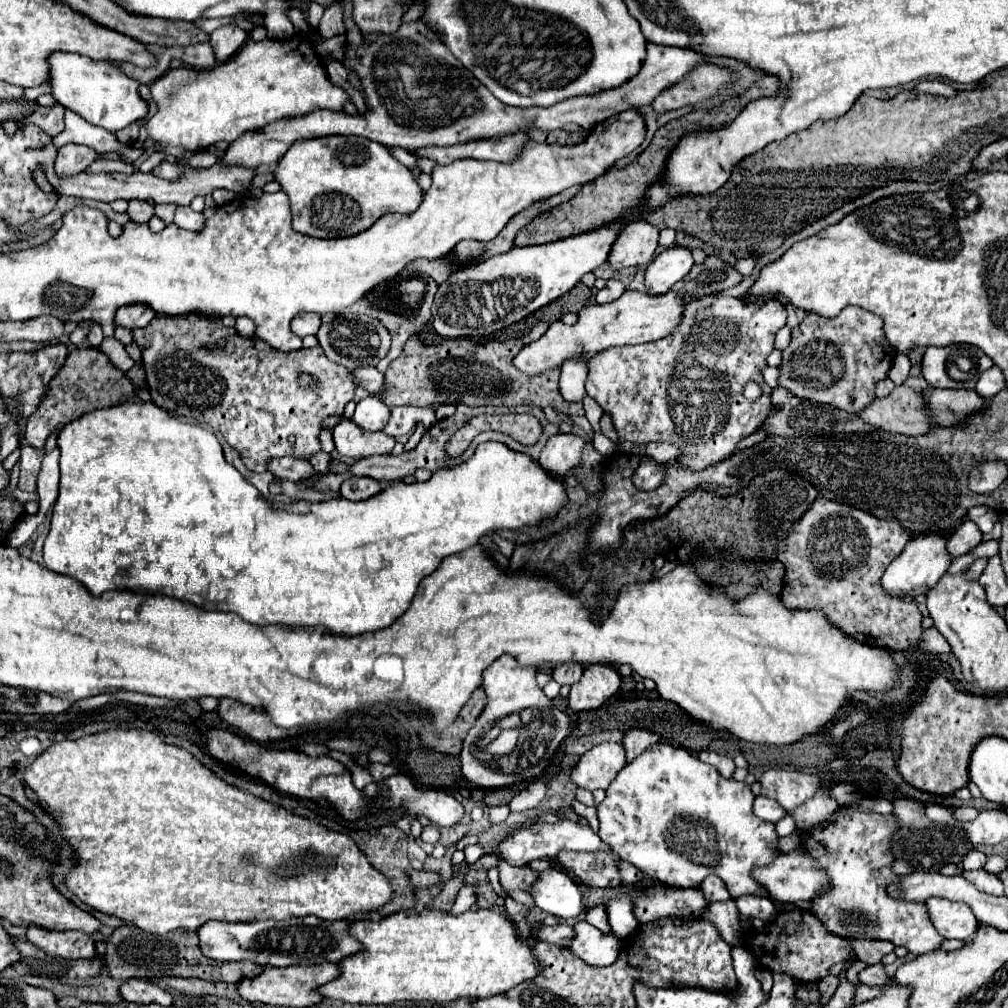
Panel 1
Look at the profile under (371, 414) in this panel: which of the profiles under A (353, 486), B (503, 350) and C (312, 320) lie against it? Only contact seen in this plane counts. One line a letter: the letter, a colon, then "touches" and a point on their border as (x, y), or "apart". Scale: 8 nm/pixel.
A: apart
B: touches (384, 402)
C: apart

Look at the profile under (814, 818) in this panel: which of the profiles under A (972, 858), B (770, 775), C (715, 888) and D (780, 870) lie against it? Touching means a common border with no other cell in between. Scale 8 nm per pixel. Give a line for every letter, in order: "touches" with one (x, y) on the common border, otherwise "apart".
A: apart
B: touches (807, 800)
C: apart
D: apart

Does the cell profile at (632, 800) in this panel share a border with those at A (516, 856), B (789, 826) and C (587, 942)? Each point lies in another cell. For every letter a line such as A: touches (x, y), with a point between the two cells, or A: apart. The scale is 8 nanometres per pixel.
A: touches (604, 841)
B: touches (775, 830)
C: apart

